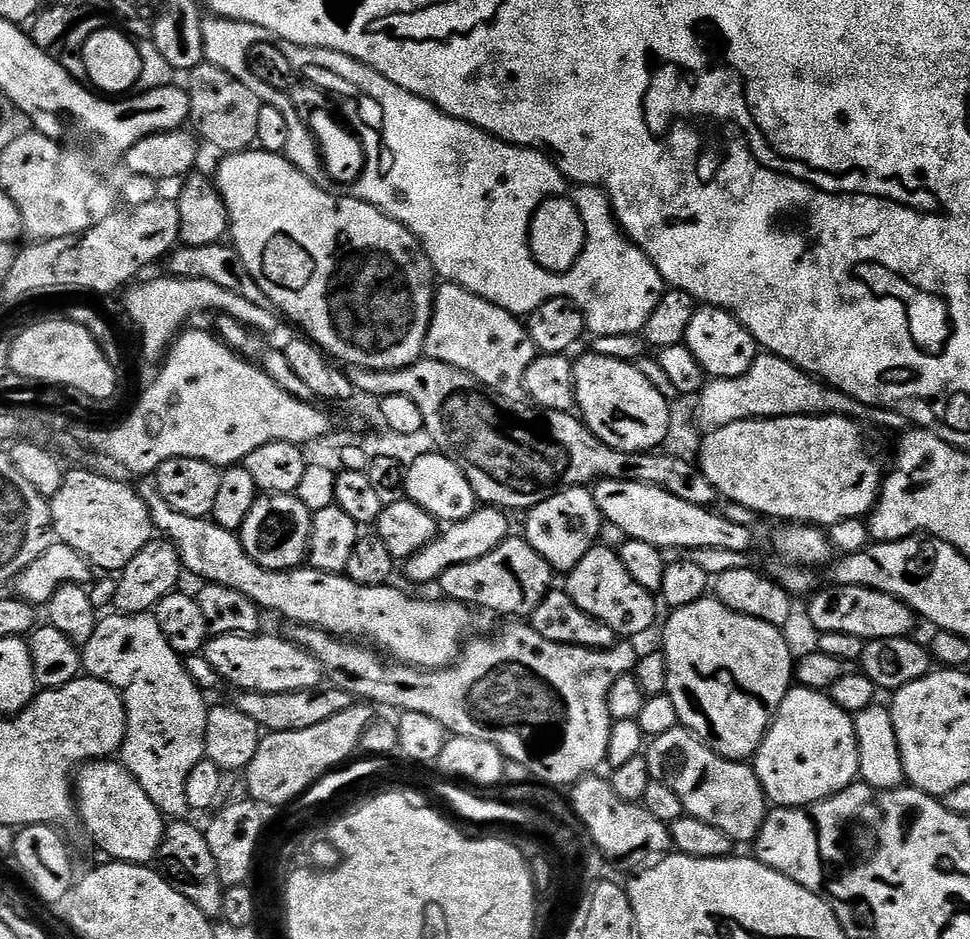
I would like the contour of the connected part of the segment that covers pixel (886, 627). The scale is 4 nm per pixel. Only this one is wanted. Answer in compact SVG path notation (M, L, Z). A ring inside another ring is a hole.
M832 584L827 587L820 593L817 591L808 604L808 620L816 627L817 633L854 634L867 642L878 638L908 636L911 628L918 624L916 613L890 594L882 594L878 590L870 590L862 586Z

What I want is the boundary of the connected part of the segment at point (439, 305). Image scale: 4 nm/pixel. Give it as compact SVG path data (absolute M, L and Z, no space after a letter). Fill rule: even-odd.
M447 282L441 285L434 292L424 356L478 378L484 387L502 394L502 398L510 398L512 404L525 403L526 369L538 355L525 321L462 286Z

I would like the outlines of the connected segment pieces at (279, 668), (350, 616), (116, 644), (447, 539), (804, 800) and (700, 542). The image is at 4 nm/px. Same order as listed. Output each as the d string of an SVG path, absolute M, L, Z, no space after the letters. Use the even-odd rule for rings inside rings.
M212 636L205 644L203 655L222 674L222 678L229 684L233 684L236 690L245 692L269 692L270 694L282 694L283 692L310 691L319 689L326 679L324 667L314 657L301 648L299 644L291 639L283 640L280 636Z
M141 487L139 493L152 515L153 529L172 541L183 571L193 572L200 582L238 590L265 613L277 612L294 620L295 625L321 628L352 642L365 640L397 664L409 664L411 668L447 668L460 659L472 628L474 612L469 605L447 598L415 600L388 584L362 586L343 574L326 574L307 566L289 568L287 572L263 568L246 554L237 533L218 526L211 518L174 510L155 487Z
M151 611L142 613L130 613L128 615L111 614L105 618L97 619L96 629L91 635L90 640L82 645L82 668L87 675L94 679L104 680L111 688L115 688L124 700L124 709L126 710L126 734L124 735L124 747L120 749L118 756L122 761L128 773L138 782L138 786L142 786L142 790L146 790L150 794L154 794L154 799L158 810L163 812L168 818L184 818L189 815L190 809L186 802L186 778L190 774L190 770L194 770L194 766L198 766L200 760L205 759L204 739L206 738L206 718L208 717L209 701L206 702L205 693L196 685L194 678L190 678L190 674L186 670L183 659L174 650L174 646L170 646L170 642L166 642L166 634L162 634L162 626L158 626L155 615Z
M477 507L466 519L449 523L445 532L443 529L423 550L403 561L402 572L404 568L405 574L416 584L439 581L442 573L450 570L450 566L482 558L493 552L503 540L509 539L508 516L509 513L502 508Z
M793 686L788 689L782 706L776 712L775 720L768 727L768 732L756 751L754 767L760 785L764 788L764 795L773 805L795 808L817 804L819 800L836 796L851 784L857 783L860 775L856 721L834 703L831 695L815 688Z
M597 480L591 494L601 517L607 523L618 526L629 540L650 542L650 546L661 550L684 548L685 553L702 549L753 551L752 543L757 535L753 529L730 522L720 510L694 506L694 502L682 502L682 498L674 498L674 494L653 484L629 480Z

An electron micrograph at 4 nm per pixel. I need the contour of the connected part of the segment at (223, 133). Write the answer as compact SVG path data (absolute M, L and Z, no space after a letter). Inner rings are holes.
M205 62L193 68L187 73L186 80L190 124L205 145L213 144L221 148L221 153L231 154L251 149L256 144L258 110L262 103L261 93L257 89L256 93L239 75L227 68L219 68L214 62Z

